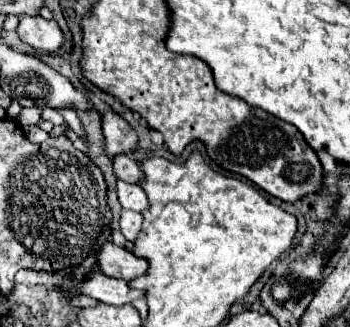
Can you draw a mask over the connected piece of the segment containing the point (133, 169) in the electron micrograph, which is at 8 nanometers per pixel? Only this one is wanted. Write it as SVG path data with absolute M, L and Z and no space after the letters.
M115 155L111 157L113 161L113 173L129 183L139 183L139 179L143 179L143 173L139 171L139 163L129 157L129 155Z

